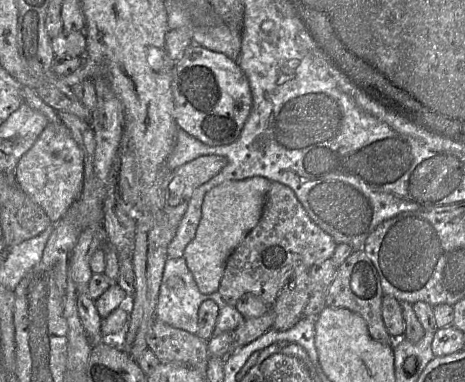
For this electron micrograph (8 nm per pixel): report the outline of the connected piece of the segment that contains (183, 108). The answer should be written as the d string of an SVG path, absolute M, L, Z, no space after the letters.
M192 43L175 63L171 87L178 128L209 146L227 145L239 137L252 108L252 93L237 61Z

